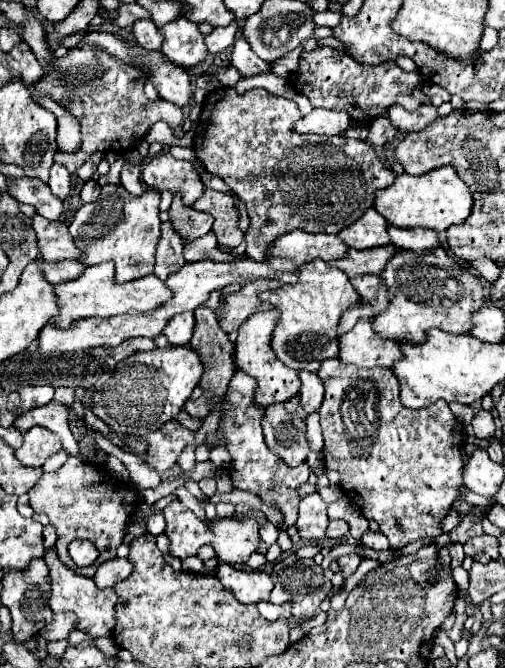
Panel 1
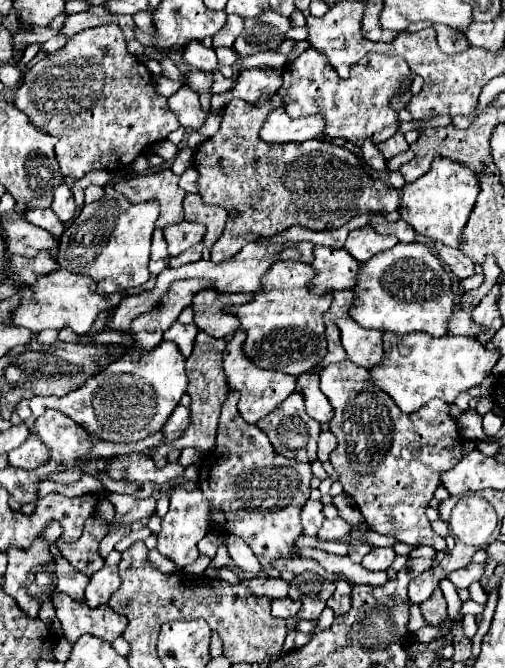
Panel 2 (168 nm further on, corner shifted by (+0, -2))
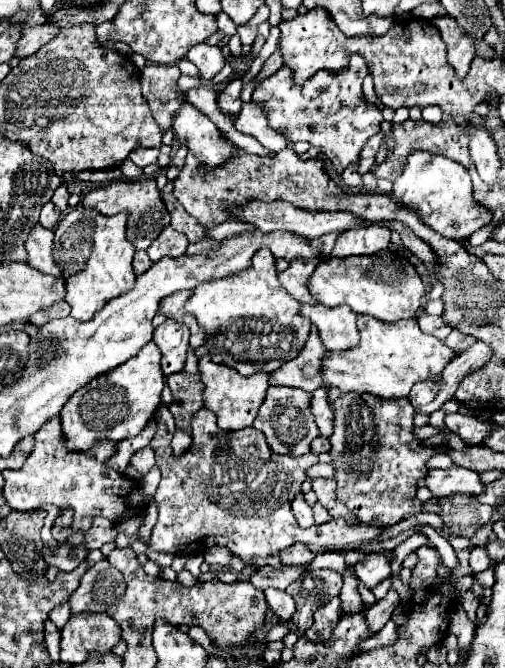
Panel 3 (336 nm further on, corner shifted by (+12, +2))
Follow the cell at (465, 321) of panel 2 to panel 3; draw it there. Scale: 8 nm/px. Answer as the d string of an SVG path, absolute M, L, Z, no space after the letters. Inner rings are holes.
M426 312L418 314L418 324L420 324L420 330L424 334L432 334L432 336L436 336L440 340L446 340L446 336L452 332L450 326L446 326L440 316L430 316Z

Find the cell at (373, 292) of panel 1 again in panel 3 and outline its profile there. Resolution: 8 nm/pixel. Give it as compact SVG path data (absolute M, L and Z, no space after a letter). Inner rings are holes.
M312 328L304 350L292 362L286 362L284 366L280 366L280 370L274 370L270 374L268 380L270 386L292 386L306 392L320 388L320 380L322 380L320 366L326 352L328 350L320 342L318 330Z

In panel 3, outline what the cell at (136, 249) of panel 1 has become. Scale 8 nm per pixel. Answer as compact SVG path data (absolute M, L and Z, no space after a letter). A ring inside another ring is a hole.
M78 204L56 226L52 256L66 280L64 300L72 306L72 318L88 322L108 300L132 290L136 282L132 270L134 246L126 240L126 220L128 214L124 212L116 216L102 216L96 210L88 210Z

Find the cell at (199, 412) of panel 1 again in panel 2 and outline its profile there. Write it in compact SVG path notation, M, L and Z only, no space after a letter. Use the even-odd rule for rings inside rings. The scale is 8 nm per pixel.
M182 404L176 406L176 410L172 412L172 416L168 418L168 422L162 428L164 436L166 436L164 442L172 442L172 440L176 440L176 438L180 438L184 434L184 430L188 428L188 422L190 422L188 414L190 414L188 406L182 406Z

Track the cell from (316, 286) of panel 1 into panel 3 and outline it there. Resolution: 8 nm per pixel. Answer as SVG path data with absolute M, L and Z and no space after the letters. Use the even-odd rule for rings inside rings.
M258 250L248 270L196 286L184 304L184 310L194 314L204 328L204 344L212 360L238 370L242 376L272 372L296 358L304 348L312 326L310 320L300 314L300 302L280 286L274 262L276 260L268 250Z

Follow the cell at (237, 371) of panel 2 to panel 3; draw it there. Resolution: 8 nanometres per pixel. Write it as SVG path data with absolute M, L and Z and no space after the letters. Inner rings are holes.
M206 354L200 358L200 376L204 382L204 406L216 414L218 418L216 424L220 426L220 430L242 430L252 426L258 414L258 408L264 402L264 394L268 388L268 374L258 372L244 378L228 366L214 364Z

